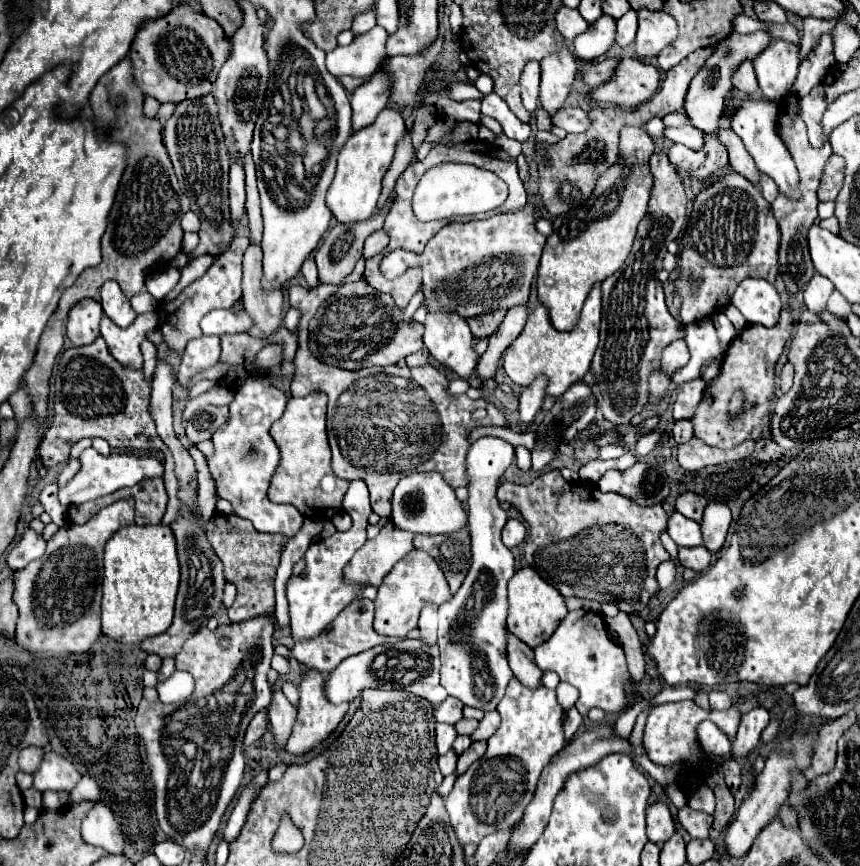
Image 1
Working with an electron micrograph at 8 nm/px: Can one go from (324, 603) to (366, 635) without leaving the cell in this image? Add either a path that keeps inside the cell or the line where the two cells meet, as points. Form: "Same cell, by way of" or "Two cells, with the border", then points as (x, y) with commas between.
Two cells, with the border (295, 643), (302, 640), (311, 640), (319, 636), (336, 619), (336, 616), (356, 598)

